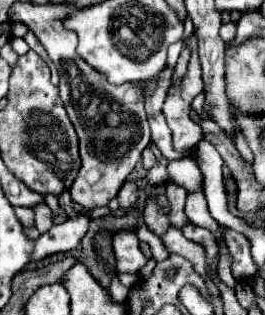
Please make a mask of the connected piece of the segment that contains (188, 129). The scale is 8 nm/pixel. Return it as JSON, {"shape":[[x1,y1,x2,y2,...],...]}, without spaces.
{"shape":[[189,37,186,40,191,49,191,57,187,73,181,77,179,83,175,83,165,99,163,113,167,117,167,125,173,133,173,145,177,151,189,151,193,149,201,139,201,127,191,119,191,101,203,91,203,79,201,79,201,65,199,65,197,38]]}

